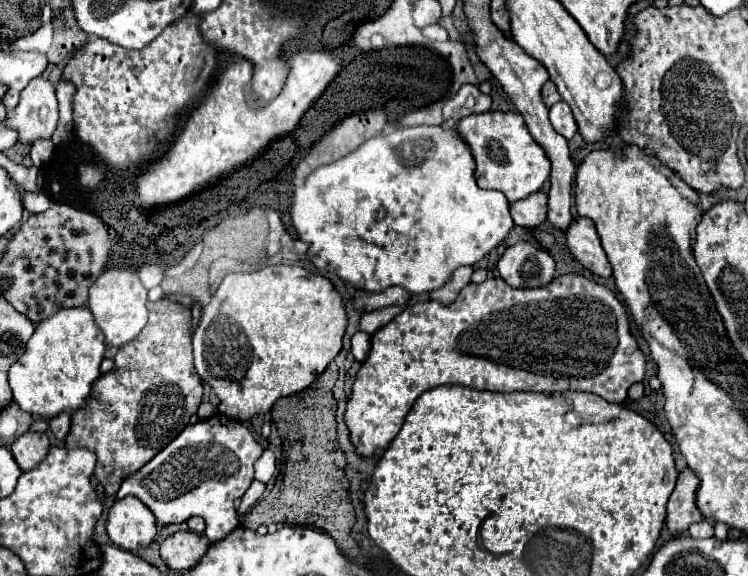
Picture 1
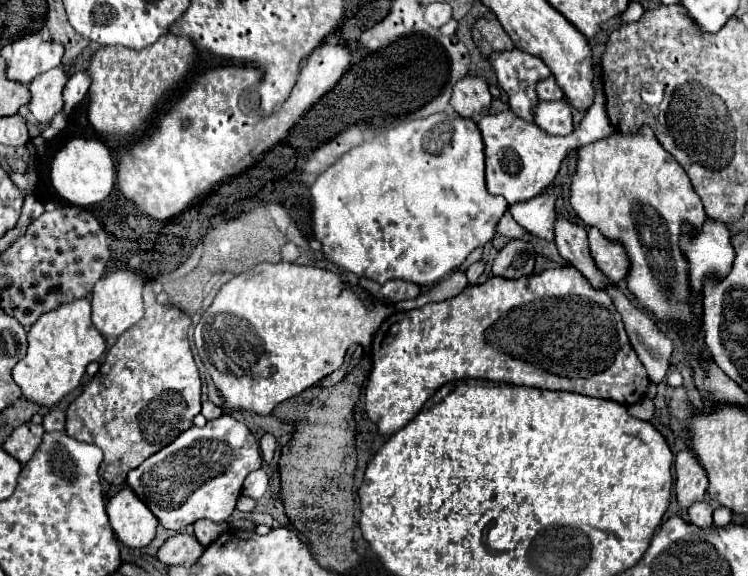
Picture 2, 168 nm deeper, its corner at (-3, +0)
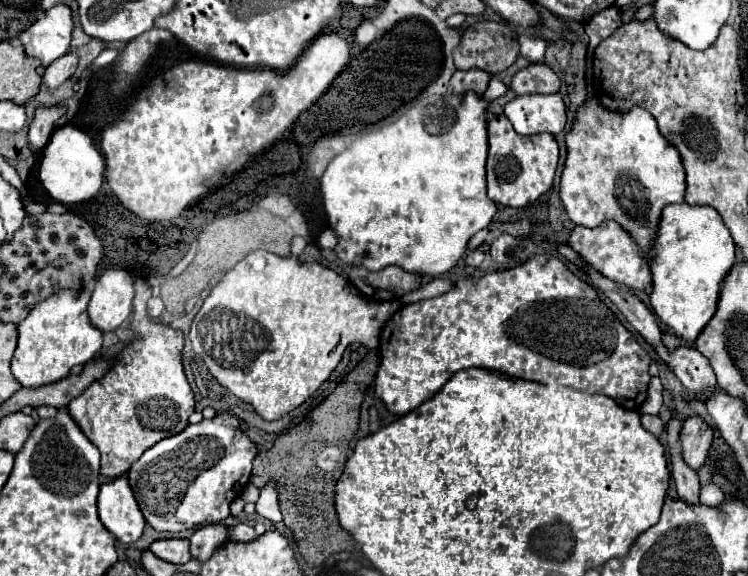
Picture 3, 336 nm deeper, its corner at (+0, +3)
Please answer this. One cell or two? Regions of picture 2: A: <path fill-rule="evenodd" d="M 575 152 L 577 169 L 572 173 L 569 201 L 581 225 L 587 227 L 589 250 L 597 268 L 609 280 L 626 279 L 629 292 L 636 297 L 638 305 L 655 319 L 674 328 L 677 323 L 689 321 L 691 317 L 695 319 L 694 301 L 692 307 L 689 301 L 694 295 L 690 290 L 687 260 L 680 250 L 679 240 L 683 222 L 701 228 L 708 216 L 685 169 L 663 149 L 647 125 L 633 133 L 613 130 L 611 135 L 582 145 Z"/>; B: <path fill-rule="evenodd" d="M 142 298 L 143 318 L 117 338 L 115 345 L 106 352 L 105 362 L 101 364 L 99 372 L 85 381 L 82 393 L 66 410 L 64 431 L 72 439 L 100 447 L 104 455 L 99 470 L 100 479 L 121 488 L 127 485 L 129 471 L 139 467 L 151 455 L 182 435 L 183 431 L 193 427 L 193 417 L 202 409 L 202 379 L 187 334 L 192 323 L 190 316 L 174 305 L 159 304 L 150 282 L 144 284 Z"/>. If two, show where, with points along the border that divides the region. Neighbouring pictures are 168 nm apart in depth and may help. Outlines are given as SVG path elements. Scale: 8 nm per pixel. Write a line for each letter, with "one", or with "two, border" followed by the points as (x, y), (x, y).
A: two, border (587, 228), (594, 226), (608, 238), (617, 241), (623, 248), (629, 260), (626, 278)
B: one

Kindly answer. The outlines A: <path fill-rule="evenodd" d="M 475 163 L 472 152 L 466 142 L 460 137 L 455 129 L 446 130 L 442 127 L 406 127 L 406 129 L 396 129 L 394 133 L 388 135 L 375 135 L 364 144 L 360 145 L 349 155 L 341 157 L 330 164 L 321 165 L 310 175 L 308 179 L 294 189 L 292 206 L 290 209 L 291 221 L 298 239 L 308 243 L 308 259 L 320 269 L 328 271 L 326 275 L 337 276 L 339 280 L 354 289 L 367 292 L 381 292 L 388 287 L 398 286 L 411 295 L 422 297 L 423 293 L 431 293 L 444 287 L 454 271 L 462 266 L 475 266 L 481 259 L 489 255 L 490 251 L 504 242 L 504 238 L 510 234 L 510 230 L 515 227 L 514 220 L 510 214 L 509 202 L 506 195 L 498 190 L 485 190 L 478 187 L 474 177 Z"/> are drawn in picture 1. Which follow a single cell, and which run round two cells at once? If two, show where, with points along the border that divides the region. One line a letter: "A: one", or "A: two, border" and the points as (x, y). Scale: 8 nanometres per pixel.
A: one

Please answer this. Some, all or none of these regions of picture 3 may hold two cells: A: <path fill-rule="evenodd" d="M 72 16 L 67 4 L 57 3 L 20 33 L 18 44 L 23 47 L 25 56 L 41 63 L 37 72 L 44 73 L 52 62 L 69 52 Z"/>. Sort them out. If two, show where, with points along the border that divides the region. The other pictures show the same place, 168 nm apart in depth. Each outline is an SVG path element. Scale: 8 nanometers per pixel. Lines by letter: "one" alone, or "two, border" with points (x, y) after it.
A: one

